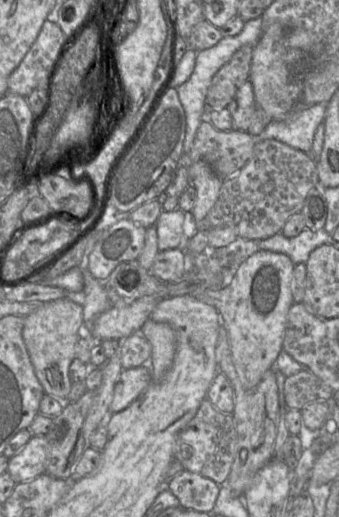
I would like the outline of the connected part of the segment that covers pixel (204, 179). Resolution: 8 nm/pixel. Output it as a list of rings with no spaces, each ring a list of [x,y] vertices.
[[[199,160],[188,168],[190,184],[196,190],[196,201],[191,211],[195,221],[201,221],[214,206],[223,184],[210,165]]]

